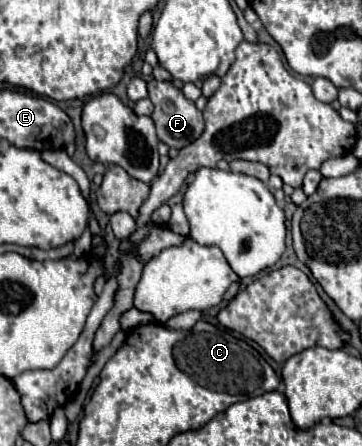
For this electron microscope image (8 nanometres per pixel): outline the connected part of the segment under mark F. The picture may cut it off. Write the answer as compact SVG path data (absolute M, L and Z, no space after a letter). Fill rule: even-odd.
M151 80L147 88L149 100L155 106L151 118L157 126L157 136L161 142L179 150L201 136L205 124L195 102L187 100L171 82Z

